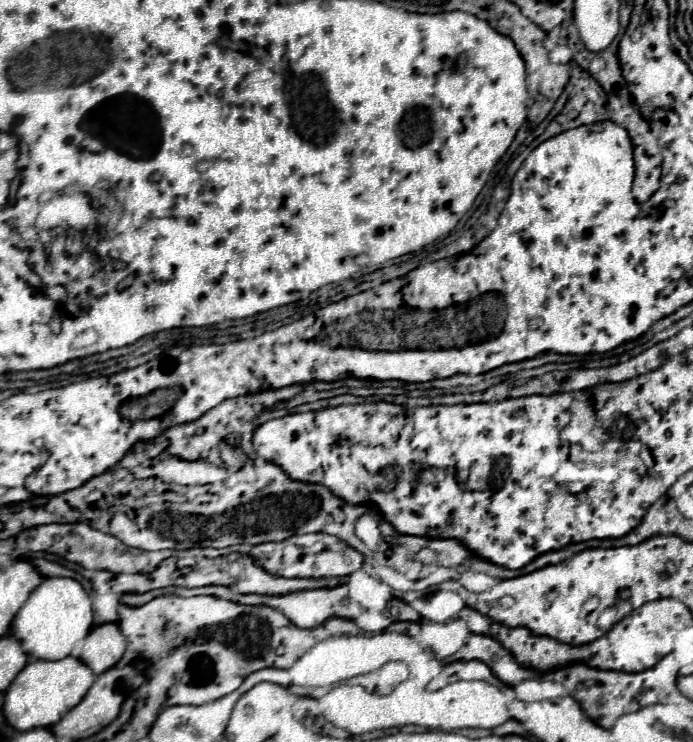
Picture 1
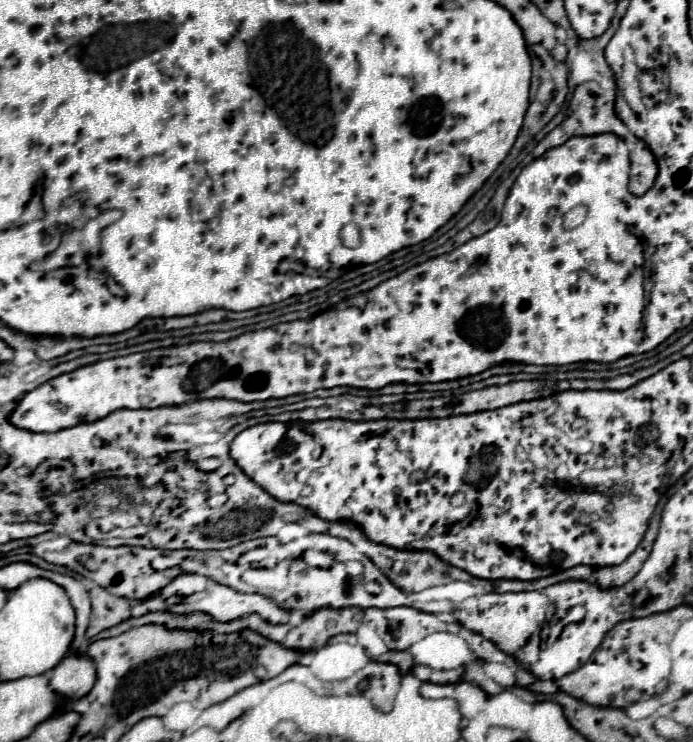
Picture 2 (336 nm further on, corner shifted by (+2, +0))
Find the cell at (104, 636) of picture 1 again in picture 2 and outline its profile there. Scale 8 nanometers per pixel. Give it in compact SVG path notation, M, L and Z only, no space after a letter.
M68 654L54 670L50 678L50 686L54 692L78 700L90 692L96 682L96 666L94 660L86 654Z

